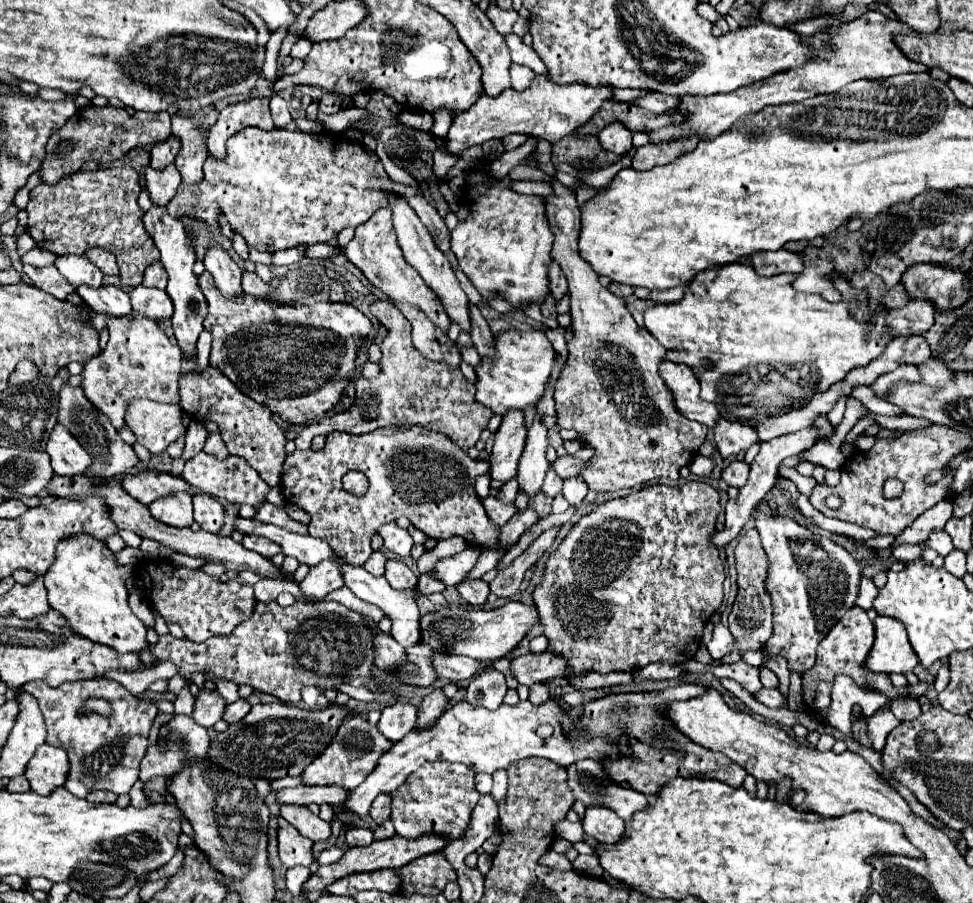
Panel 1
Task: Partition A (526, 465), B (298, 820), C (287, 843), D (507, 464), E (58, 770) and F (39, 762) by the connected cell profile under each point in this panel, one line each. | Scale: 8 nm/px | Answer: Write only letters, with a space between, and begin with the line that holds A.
A
B
C
D
E F

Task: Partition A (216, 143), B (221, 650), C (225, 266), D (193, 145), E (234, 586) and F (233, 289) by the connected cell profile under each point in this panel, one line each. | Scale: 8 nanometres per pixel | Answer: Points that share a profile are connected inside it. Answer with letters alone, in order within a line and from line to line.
A
B
C F
D
E

